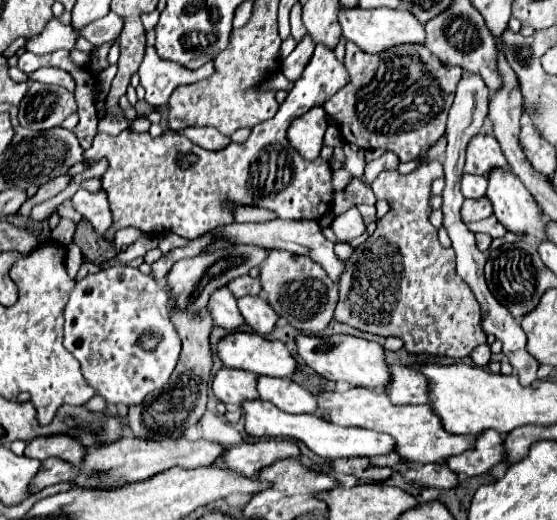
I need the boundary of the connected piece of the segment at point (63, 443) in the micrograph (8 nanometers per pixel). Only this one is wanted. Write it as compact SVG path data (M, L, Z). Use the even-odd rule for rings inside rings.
M48 435L48 437L36 437L34 441L30 441L26 445L24 455L32 457L32 459L48 459L48 457L58 457L64 459L68 463L80 465L86 457L86 447L80 443L78 437L70 437L70 435Z

